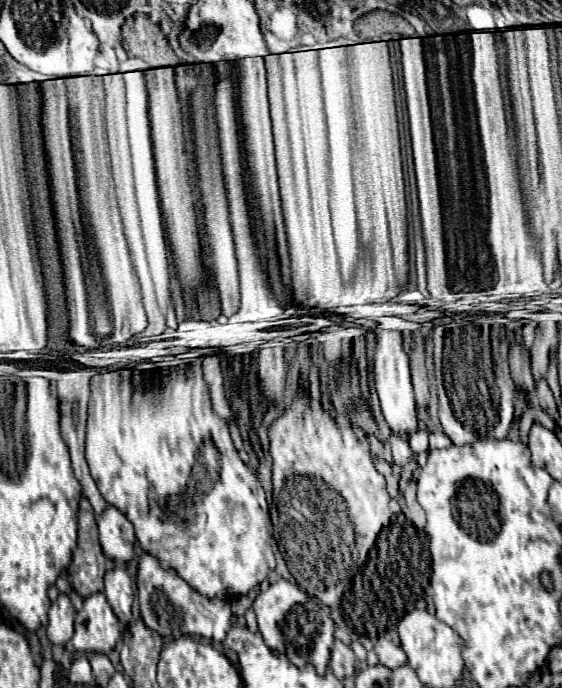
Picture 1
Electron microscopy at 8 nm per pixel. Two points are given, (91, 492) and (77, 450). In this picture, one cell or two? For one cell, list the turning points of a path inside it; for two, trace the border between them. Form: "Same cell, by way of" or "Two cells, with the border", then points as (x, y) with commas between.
Same cell, by way of (84, 471)

